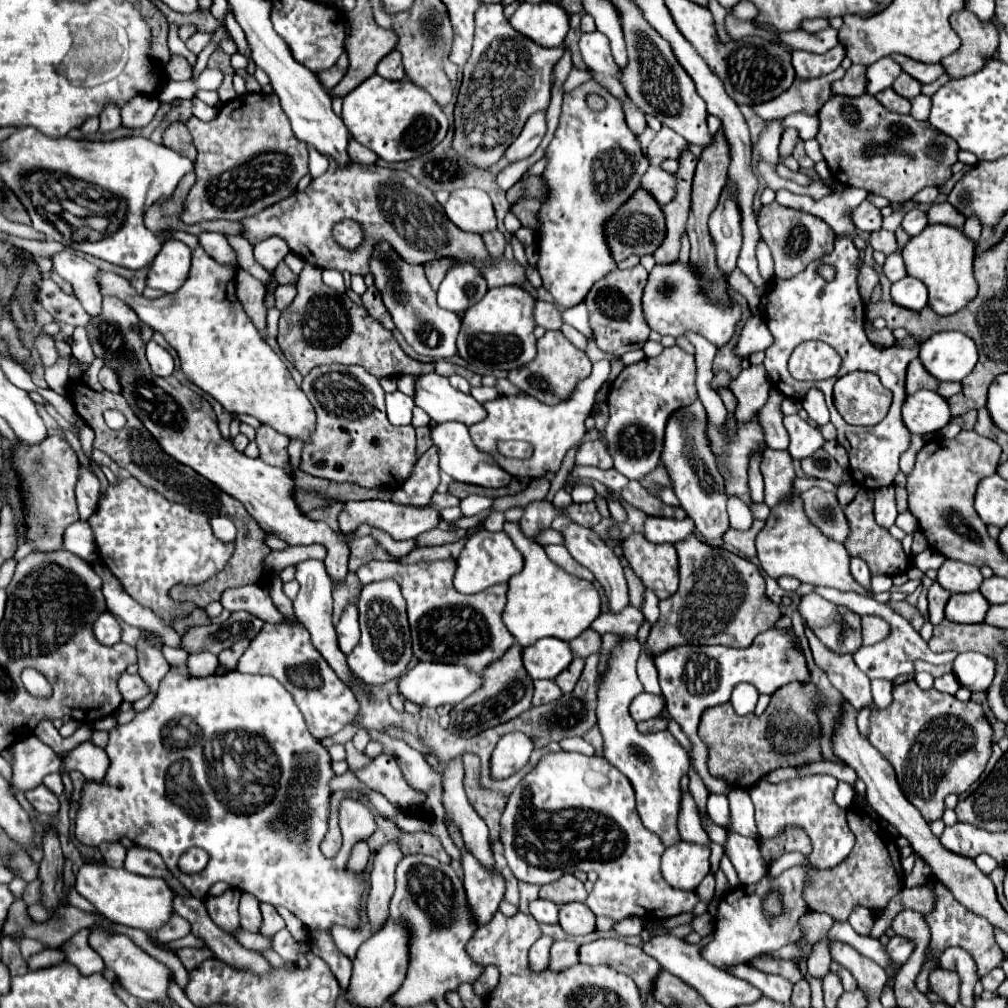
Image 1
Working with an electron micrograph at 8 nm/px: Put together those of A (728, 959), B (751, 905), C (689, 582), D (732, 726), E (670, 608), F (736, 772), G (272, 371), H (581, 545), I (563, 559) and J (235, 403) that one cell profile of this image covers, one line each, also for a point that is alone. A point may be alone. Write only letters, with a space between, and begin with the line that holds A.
A B
C E
D F
G J
H
I

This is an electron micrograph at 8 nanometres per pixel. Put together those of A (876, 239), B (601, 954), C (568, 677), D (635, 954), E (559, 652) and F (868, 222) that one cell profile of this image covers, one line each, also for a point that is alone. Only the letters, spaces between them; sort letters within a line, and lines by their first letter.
A
B D
C
E
F

